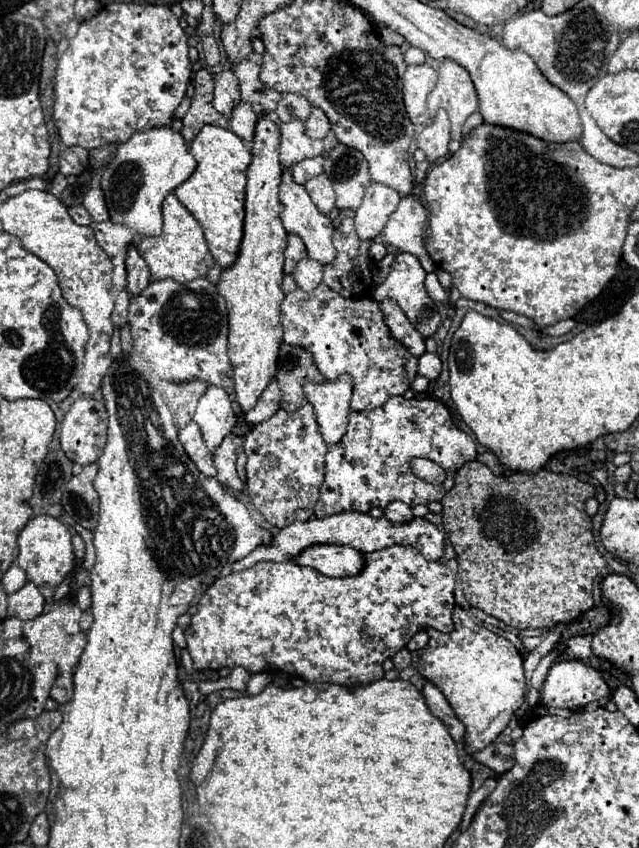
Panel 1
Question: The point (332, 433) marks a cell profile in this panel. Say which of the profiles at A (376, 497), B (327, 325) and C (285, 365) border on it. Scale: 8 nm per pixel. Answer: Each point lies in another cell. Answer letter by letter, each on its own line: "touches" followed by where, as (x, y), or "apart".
A: touches (345, 431)
B: touches (352, 386)
C: touches (311, 382)

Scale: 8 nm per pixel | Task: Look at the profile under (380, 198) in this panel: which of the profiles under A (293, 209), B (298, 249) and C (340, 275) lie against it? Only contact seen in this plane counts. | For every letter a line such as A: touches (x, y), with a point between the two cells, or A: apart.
A: apart
B: apart
C: touches (355, 231)

